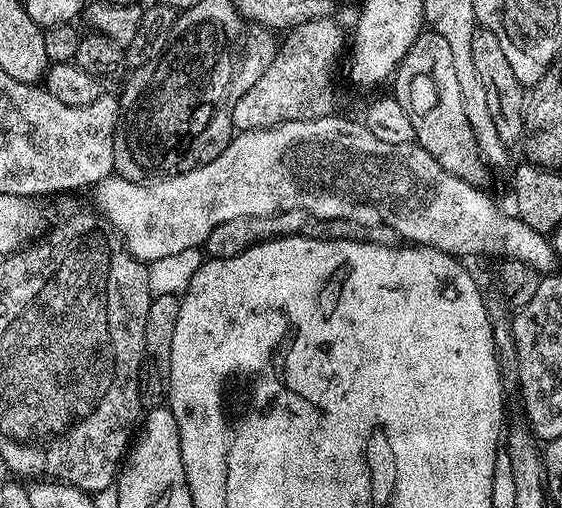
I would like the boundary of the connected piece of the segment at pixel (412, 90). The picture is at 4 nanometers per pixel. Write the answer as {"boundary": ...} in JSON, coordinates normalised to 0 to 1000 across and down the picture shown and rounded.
{"boundary":[[[765,59],[747,61],[746,73],[703,136],[701,157],[699,187],[706,201],[714,201],[714,209],[721,209],[735,240],[746,289],[813,350],[847,366],[865,364],[868,325],[859,301],[852,297],[842,248],[827,224],[827,201],[820,201],[820,175],[792,75]]]}

